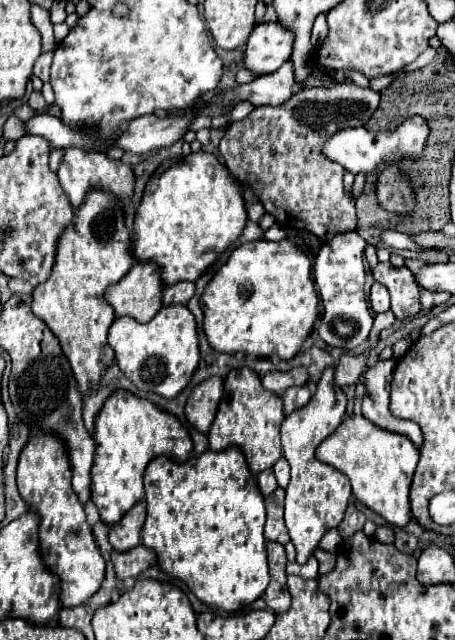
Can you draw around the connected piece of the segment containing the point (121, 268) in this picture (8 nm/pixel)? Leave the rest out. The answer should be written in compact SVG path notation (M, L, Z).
M91 191L85 197L85 203L75 211L73 225L67 227L67 231L63 231L63 235L59 237L59 247L57 247L57 257L55 257L55 267L51 277L45 283L37 285L33 291L33 313L39 319L43 319L47 327L53 331L53 335L59 339L59 345L71 365L81 395L95 391L99 387L107 365L111 365L115 359L115 353L111 351L111 347L107 347L107 331L115 321L115 311L105 301L105 291L113 283L119 283L127 275L131 265L133 265L133 253L129 247L129 233L123 223L121 205L115 201L113 195L105 191Z

